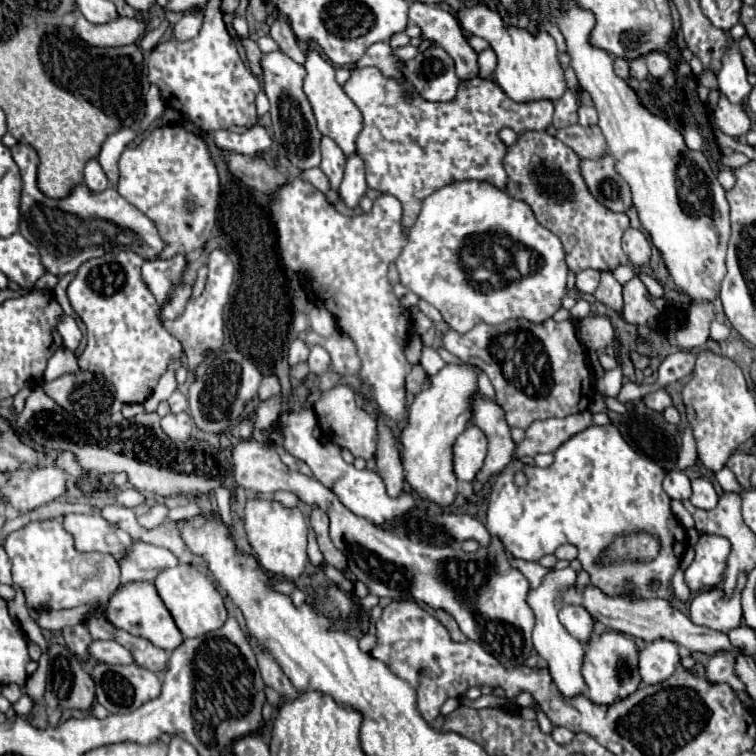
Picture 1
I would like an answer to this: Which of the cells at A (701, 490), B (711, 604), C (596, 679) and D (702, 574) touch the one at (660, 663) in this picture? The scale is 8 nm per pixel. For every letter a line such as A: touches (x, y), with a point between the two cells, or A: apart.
A: apart
B: apart
C: touches (637, 667)
D: apart

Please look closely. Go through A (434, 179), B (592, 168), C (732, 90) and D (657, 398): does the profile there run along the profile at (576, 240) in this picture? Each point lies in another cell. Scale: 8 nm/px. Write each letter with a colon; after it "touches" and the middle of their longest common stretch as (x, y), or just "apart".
A: touches (505, 168)
B: touches (593, 194)
C: apart
D: apart

